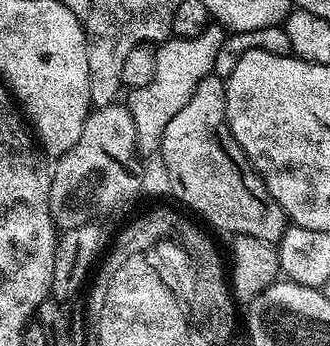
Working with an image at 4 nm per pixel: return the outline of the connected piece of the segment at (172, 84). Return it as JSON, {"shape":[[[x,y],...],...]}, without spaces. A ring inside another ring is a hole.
{"shape":[[[212,22],[194,38],[169,38],[156,48],[153,80],[146,86],[131,89],[126,99],[128,113],[134,120],[136,147],[141,153],[155,153],[159,149],[162,134],[166,134],[166,125],[174,119],[174,114],[178,114],[178,110],[190,102],[190,94],[194,94],[198,82],[213,75],[214,58],[218,58],[218,50],[222,50],[225,35],[225,29]]]}

